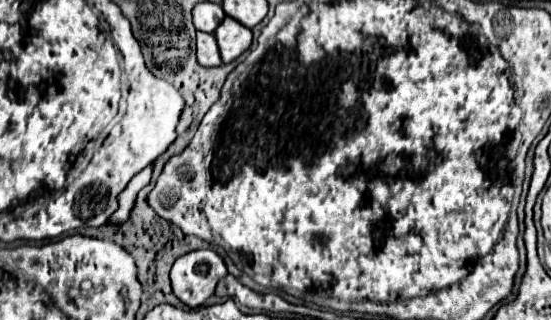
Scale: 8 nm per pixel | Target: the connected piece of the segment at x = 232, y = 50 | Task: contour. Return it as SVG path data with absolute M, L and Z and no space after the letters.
M225 17L221 21L221 25L215 29L215 37L219 43L219 53L223 63L231 63L251 45L251 29L231 17Z

